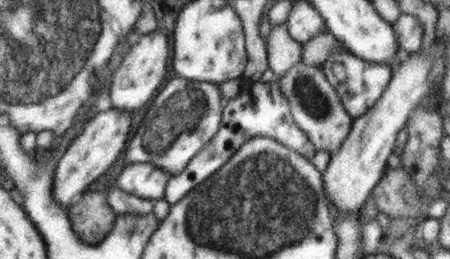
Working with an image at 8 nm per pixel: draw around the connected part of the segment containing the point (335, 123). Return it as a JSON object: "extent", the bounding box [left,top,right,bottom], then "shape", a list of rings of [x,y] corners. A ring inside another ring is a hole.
{"extent":[275,59,353,155],"shape":[[[300,59],[293,68],[287,68],[287,72],[275,77],[275,80],[280,84],[280,91],[291,106],[292,119],[297,128],[308,136],[316,149],[328,152],[329,155],[339,150],[340,144],[351,131],[353,118],[344,109],[340,97],[328,83],[328,79],[321,69],[315,68],[311,64],[303,64]]]}

